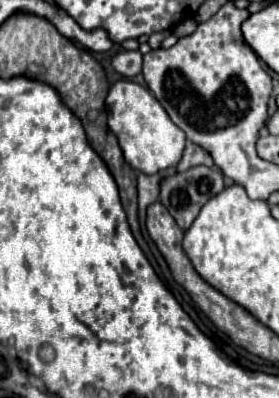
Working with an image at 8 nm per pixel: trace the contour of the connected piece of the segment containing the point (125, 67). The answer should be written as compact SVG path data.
M136 50L136 52L118 52L114 58L112 58L112 66L114 70L124 76L124 78L132 78L136 74L140 74L142 70L142 54Z

